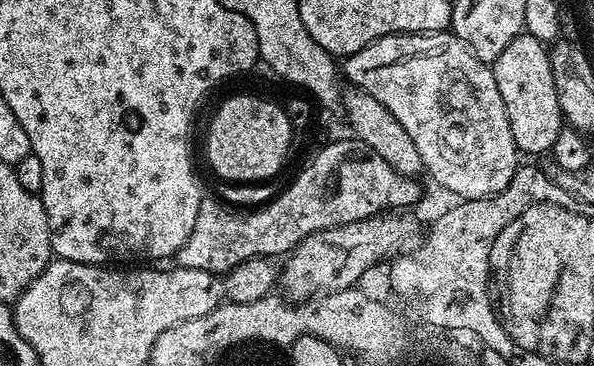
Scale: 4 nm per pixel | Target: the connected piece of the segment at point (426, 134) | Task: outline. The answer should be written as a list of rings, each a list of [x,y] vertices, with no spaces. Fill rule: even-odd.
[[[451,31],[383,36],[381,40],[367,44],[362,50],[358,50],[354,55],[347,57],[342,64],[342,76],[345,81],[348,79],[347,83],[351,87],[366,90],[366,94],[378,98],[378,102],[382,102],[382,106],[386,106],[386,110],[390,110],[390,114],[394,114],[394,118],[398,118],[398,122],[402,122],[406,134],[410,134],[410,138],[414,138],[414,146],[418,146],[418,154],[421,155],[424,163],[423,171],[427,175],[432,175],[446,191],[453,192],[456,198],[460,200],[481,200],[487,196],[498,194],[502,190],[506,190],[506,186],[510,186],[518,167],[518,161],[516,161],[518,149],[514,142],[514,134],[510,134],[510,118],[506,118],[506,106],[502,106],[502,94],[498,94],[498,82],[494,82],[491,67],[478,58],[474,58],[472,51],[458,37],[452,35]]]

